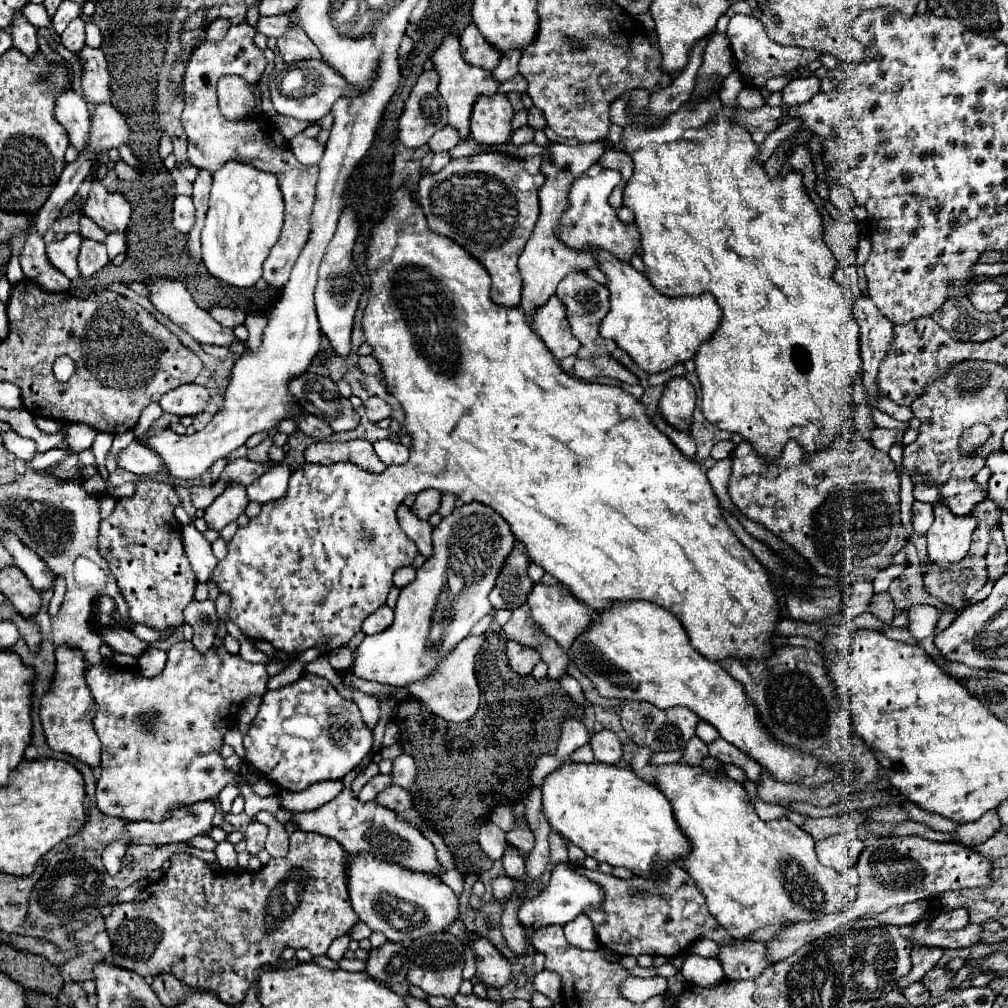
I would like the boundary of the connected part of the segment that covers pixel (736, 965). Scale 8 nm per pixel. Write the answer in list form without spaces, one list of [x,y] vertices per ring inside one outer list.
[[[762,942],[722,946],[720,962],[728,980],[754,980],[768,966],[772,966],[772,962],[768,960],[768,948]]]

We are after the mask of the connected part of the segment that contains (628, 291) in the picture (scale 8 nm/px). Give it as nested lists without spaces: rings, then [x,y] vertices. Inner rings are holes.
[[[590,246],[588,252],[606,274],[606,288],[610,290],[610,312],[602,320],[600,334],[626,350],[642,370],[656,374],[676,362],[686,362],[694,356],[696,348],[714,334],[722,312],[710,292],[684,298],[658,294],[652,282],[642,272],[634,270],[630,262],[620,260],[598,246]]]

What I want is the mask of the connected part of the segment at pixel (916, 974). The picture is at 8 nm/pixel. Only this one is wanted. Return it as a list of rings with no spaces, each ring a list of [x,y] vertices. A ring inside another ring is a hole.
[[[912,948],[912,970],[906,974],[906,978],[898,980],[898,988],[904,990],[910,984],[922,980],[942,958],[942,948]]]

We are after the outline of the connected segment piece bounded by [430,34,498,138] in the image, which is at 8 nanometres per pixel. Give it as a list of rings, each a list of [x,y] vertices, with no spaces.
[[[448,34],[442,40],[442,44],[434,50],[434,54],[432,54],[430,60],[434,62],[434,70],[440,74],[438,90],[444,96],[446,106],[448,106],[448,124],[454,126],[454,128],[458,128],[458,132],[462,134],[462,138],[466,138],[470,134],[470,130],[468,130],[468,126],[470,126],[470,110],[472,110],[476,98],[480,94],[496,94],[498,80],[494,78],[494,74],[490,70],[484,70],[480,66],[472,66],[472,64],[468,64],[462,58],[460,38],[454,36],[454,34]]]

